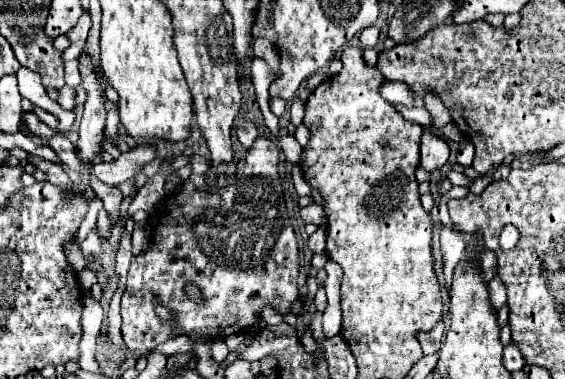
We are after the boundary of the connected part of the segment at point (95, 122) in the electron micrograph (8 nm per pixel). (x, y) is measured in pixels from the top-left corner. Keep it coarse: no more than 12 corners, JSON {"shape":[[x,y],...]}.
{"shape":[[87,50],[79,56],[87,92],[79,126],[79,156],[89,168],[105,128],[105,78]]}

